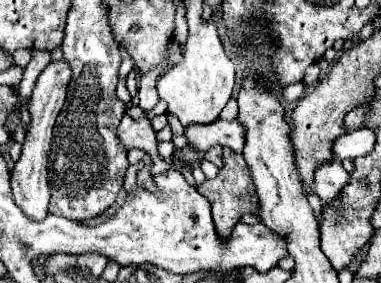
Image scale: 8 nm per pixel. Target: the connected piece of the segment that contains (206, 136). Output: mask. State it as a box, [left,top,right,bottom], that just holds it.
[186,121,244,153]

